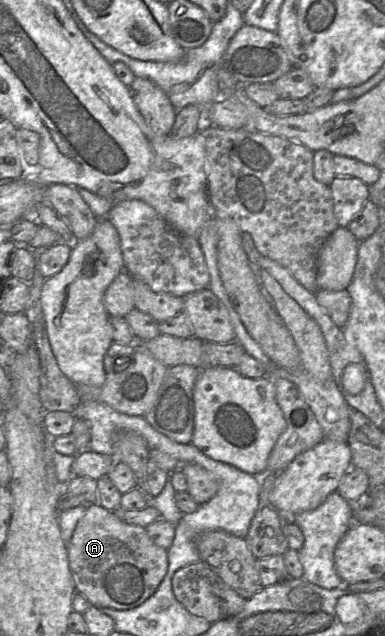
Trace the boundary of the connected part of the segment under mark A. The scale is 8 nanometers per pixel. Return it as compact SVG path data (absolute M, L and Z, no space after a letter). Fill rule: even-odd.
M98 503L87 506L67 544L76 592L98 609L129 610L151 597L168 570L168 550L157 546L145 528L120 520Z

